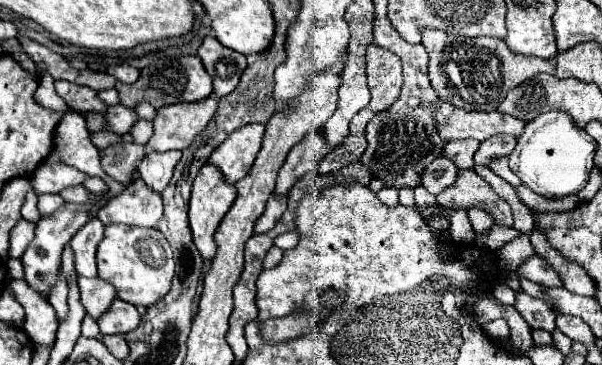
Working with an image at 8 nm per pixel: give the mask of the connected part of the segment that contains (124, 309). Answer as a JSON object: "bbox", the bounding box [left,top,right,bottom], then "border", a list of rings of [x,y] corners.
{"bbox":[98,299,140,335],"border":[[[114,299],[108,313],[102,313],[98,317],[100,335],[116,335],[116,333],[128,333],[134,331],[140,323],[140,313],[134,305]]]}

